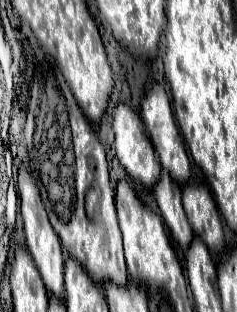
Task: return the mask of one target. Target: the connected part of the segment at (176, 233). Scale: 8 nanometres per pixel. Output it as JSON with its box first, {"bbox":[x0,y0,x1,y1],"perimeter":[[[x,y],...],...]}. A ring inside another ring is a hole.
{"bbox":[155,171,193,251],"perimeter":[[[167,171],[161,173],[159,183],[155,185],[155,199],[157,205],[161,209],[161,217],[165,221],[165,225],[169,227],[173,239],[179,243],[179,247],[185,251],[193,239],[193,231],[191,225],[187,223],[187,215],[183,211],[183,203],[181,203],[181,191],[177,187],[177,183],[171,179],[171,175],[167,175]]]}

